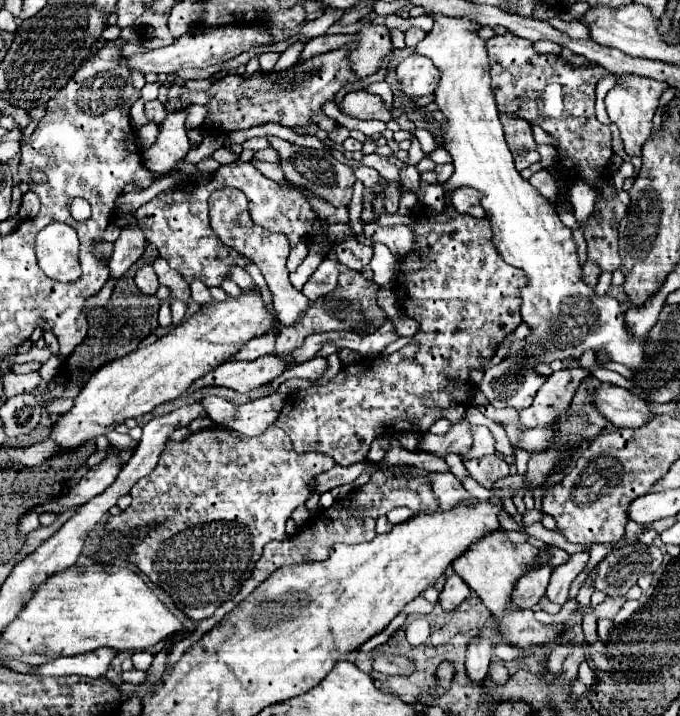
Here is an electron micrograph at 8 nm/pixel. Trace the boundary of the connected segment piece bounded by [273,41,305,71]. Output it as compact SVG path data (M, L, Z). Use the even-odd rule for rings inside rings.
M305 41L291 45L291 47L289 47L289 49L287 49L287 51L285 51L281 57L279 57L279 61L275 63L273 71L285 71L287 67L293 67L293 65L297 63L297 59L299 59L299 53L301 53L303 45L305 45Z

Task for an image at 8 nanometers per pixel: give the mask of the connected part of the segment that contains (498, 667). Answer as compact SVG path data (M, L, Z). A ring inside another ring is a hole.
M495 661L495 663L491 665L491 673L489 673L489 677L491 677L493 683L503 685L503 683L509 681L509 671L505 669L505 665L503 665L501 661Z

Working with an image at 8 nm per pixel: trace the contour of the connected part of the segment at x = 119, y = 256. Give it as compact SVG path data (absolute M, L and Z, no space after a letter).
M129 225L121 229L119 239L115 241L115 251L109 263L109 271L113 277L121 277L141 255L145 249L145 235L137 225Z

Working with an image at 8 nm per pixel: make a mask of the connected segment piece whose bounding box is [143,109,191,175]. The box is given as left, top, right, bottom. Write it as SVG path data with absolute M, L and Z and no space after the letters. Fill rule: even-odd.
M171 111L167 119L161 123L161 135L157 143L149 149L145 149L145 167L153 171L155 175L171 171L191 149L187 135L183 133L183 123L185 123L187 111Z

